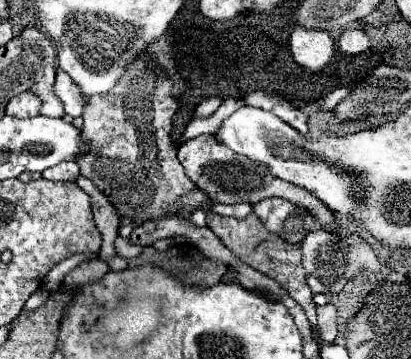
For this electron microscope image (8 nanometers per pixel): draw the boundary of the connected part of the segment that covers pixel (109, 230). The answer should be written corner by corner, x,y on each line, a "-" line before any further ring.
79,177
77,185
91,197
91,207
93,207
93,215
95,215
95,223
97,229
103,235
103,245
101,245
101,255
99,259
109,261
115,255
115,239
119,235
119,215
117,209
111,205
109,197
99,193
99,189
87,179
87,177

